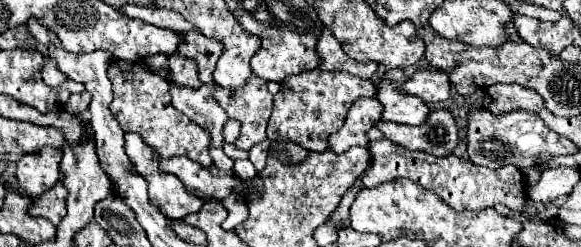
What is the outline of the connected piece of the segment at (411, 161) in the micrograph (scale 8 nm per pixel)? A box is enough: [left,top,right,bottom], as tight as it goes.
[364,139,526,211]

